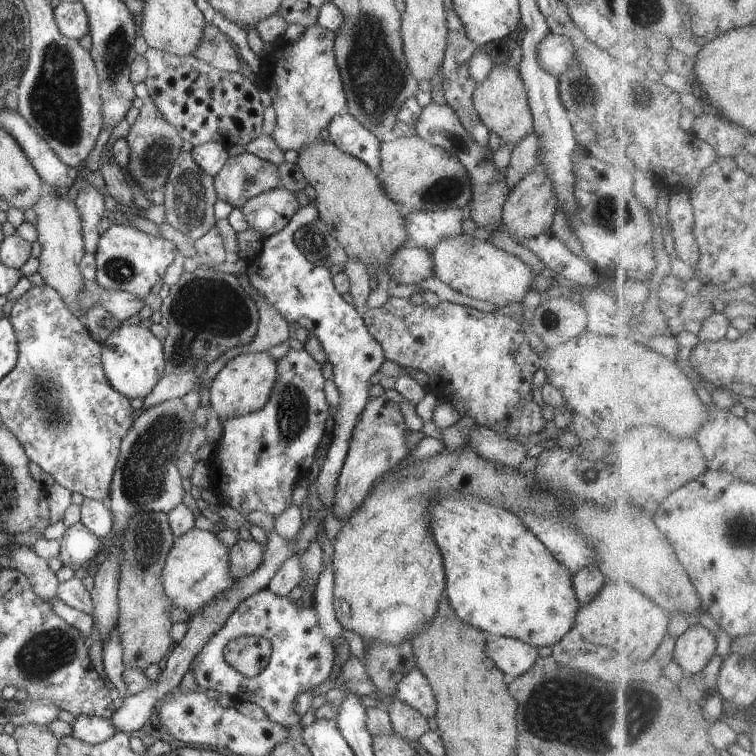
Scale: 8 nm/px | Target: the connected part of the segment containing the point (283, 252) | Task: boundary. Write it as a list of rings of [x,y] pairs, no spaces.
[[[313,205],[301,206],[280,232],[263,239],[260,252],[247,263],[245,273],[255,293],[271,304],[287,323],[306,328],[310,336],[320,341],[327,361],[333,366],[333,381],[339,388],[341,401],[332,442],[317,481],[319,498],[328,514],[333,507],[335,484],[349,451],[352,429],[370,398],[370,376],[380,370],[385,354],[366,328],[362,314],[336,290],[330,271],[308,262],[295,243],[296,232],[318,218],[318,209]]]

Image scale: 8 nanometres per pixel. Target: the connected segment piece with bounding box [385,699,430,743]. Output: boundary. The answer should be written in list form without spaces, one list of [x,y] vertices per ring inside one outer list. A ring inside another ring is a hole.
[[[394,699],[385,708],[393,723],[393,733],[400,734],[403,739],[408,738],[410,743],[417,742],[423,734],[430,730],[428,719],[400,699]]]

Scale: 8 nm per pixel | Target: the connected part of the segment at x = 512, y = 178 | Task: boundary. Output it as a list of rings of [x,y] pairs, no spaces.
[[[536,134],[525,136],[514,147],[511,153],[509,165],[506,167],[505,175],[509,190],[511,190],[518,181],[534,171],[539,165],[539,140]]]

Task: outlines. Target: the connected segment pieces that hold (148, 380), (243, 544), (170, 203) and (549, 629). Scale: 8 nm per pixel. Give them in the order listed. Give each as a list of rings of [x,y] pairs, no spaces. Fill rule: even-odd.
[[[121,323],[102,344],[101,359],[110,386],[131,401],[145,399],[166,374],[163,342],[142,326]]]
[[[238,538],[230,549],[230,574],[237,581],[249,575],[261,565],[265,555],[265,546],[255,540],[245,541]]]
[[[182,151],[177,156],[167,183],[162,187],[163,193],[166,194],[166,202],[163,202],[167,210],[166,224],[194,242],[213,229],[217,223],[213,206],[218,197],[213,182],[214,179],[194,162],[191,153]]]
[[[457,492],[429,503],[429,515],[447,578],[444,595],[464,622],[486,634],[510,637],[536,648],[555,645],[574,627],[580,602],[573,589],[572,575],[516,513]]]

